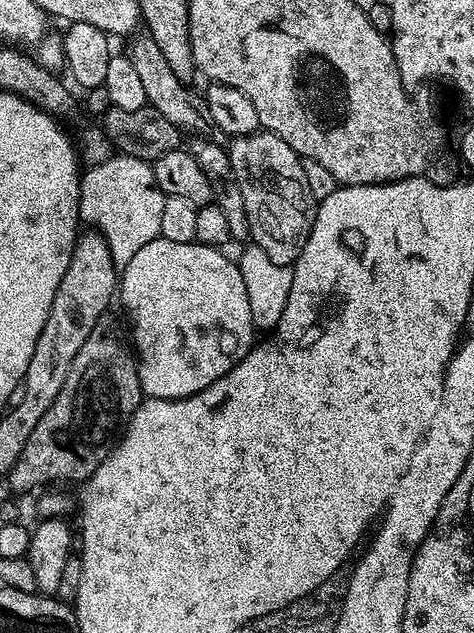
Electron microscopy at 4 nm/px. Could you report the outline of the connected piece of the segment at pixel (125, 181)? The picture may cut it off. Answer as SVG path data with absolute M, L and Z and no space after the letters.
M116 152L101 163L82 170L79 179L79 220L102 235L115 266L127 265L129 259L145 247L145 243L157 240L164 211L165 197L161 187L157 187L152 162Z

